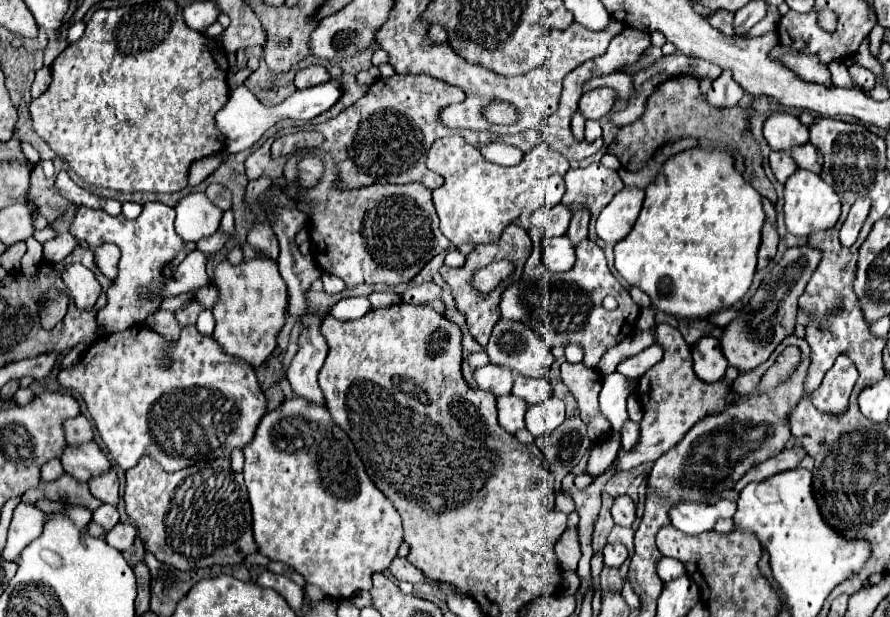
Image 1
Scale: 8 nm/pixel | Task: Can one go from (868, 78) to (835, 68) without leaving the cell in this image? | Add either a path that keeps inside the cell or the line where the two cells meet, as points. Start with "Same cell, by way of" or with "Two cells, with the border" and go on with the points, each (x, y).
Two cells, with the border (849, 68), (850, 76), (852, 77), (852, 80), (854, 80), (855, 85), (864, 88), (866, 92)

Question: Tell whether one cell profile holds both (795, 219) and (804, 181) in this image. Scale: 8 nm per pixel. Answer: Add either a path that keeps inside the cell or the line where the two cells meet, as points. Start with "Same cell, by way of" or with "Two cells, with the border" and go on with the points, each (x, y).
Same cell, by way of (799, 208)

